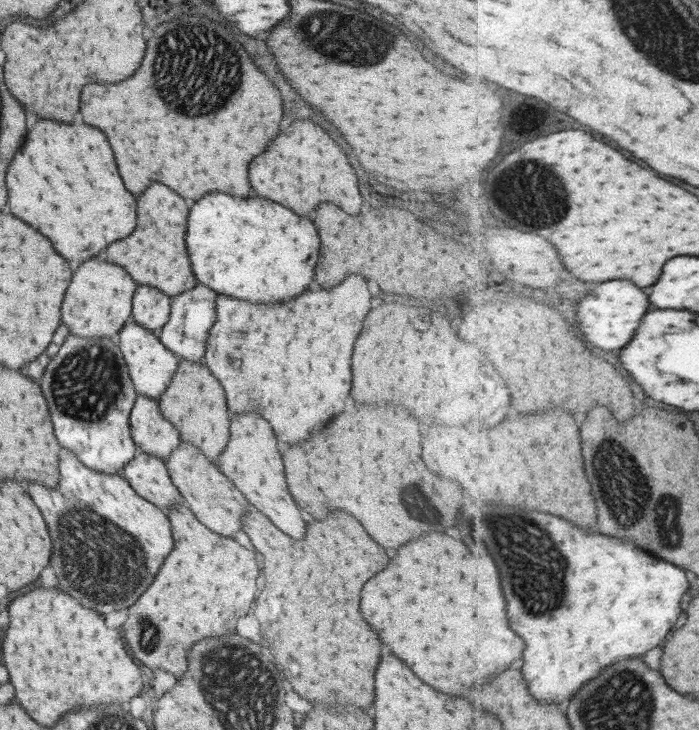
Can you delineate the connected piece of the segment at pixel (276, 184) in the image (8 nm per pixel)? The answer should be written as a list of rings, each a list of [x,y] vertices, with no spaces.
[[[306,120],[290,124],[290,128],[278,134],[270,148],[250,164],[250,184],[258,196],[286,204],[286,208],[300,216],[310,216],[320,202],[336,204],[348,214],[358,214],[362,206],[358,178],[344,152],[328,132]]]

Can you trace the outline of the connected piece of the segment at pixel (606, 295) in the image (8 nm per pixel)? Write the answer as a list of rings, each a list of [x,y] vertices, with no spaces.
[[[612,280],[594,288],[594,292],[586,295],[578,302],[578,322],[583,338],[591,342],[599,351],[623,349],[632,342],[645,316],[655,310],[646,288],[636,286],[628,280]]]

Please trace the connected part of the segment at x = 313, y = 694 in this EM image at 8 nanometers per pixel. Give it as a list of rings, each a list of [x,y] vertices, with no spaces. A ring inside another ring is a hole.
[[[250,510],[244,514],[244,520],[242,520],[242,526],[246,530],[246,534],[250,536],[252,544],[256,546],[258,554],[264,558],[262,562],[262,574],[264,574],[264,588],[260,592],[260,600],[258,600],[258,606],[254,610],[260,626],[262,626],[262,638],[264,642],[262,644],[272,644],[276,642],[276,646],[286,646],[288,654],[290,654],[290,662],[288,662],[288,670],[290,670],[290,682],[292,682],[292,688],[294,692],[298,692],[302,698],[306,700],[316,700],[316,704],[324,702],[324,704],[336,704],[334,700],[334,684],[336,684],[336,694],[338,698],[342,696],[340,704],[352,704],[352,706],[358,706],[358,708],[370,708],[372,702],[374,702],[374,674],[376,674],[376,666],[378,666],[378,660],[380,660],[380,654],[382,654],[382,648],[380,648],[380,640],[378,636],[372,632],[372,628],[364,622],[362,614],[360,614],[360,592],[362,592],[362,586],[366,584],[366,580],[370,580],[374,574],[382,572],[386,566],[388,566],[388,556],[386,556],[386,550],[380,548],[370,536],[368,532],[360,526],[358,520],[354,520],[352,516],[344,514],[344,512],[332,512],[330,518],[322,520],[322,522],[314,522],[308,526],[308,532],[302,540],[292,540],[288,538],[286,534],[282,534],[266,516],[262,516],[258,510]],[[266,532],[266,548],[260,548],[260,536]]]

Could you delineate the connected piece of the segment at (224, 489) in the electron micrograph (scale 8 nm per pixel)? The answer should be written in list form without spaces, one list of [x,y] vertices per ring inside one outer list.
[[[182,441],[172,451],[172,456],[167,457],[165,466],[174,486],[180,490],[186,500],[186,506],[194,512],[194,516],[198,516],[198,520],[206,524],[206,528],[210,528],[212,532],[218,532],[226,538],[234,538],[240,530],[240,520],[248,508],[248,502],[242,492],[236,490],[234,484],[216,468],[216,464],[208,462],[196,446]]]

